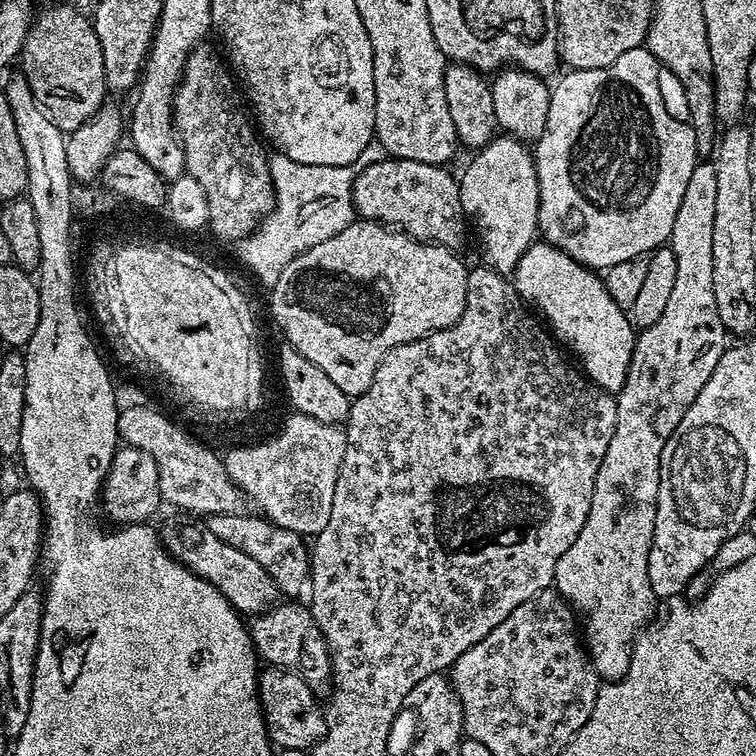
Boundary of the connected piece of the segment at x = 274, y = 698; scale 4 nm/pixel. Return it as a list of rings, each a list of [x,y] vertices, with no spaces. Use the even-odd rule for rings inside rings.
[[[265,667],[257,677],[260,706],[267,722],[268,737],[277,749],[302,748],[311,749],[324,736],[326,722],[324,708],[318,701],[317,693],[296,672],[285,668]]]

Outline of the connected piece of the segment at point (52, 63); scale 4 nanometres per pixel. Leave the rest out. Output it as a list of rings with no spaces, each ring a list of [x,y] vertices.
[[[56,4],[33,19],[18,57],[34,98],[65,134],[78,130],[106,103],[102,42],[98,42],[93,21],[68,4]]]

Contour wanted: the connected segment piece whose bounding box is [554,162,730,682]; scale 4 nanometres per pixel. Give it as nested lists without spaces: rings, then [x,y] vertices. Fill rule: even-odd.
[[[697,163],[694,174],[690,174],[690,183],[686,185],[686,194],[682,194],[682,206],[678,206],[678,214],[674,218],[674,230],[670,241],[670,246],[674,250],[674,258],[678,258],[678,279],[674,282],[674,291],[670,293],[670,299],[666,305],[666,310],[662,313],[662,318],[658,318],[658,322],[654,322],[654,326],[639,329],[636,345],[630,358],[630,370],[626,374],[626,382],[616,396],[614,438],[610,438],[610,446],[606,446],[606,458],[602,458],[602,466],[598,466],[598,478],[594,482],[594,498],[590,502],[590,514],[586,514],[586,526],[582,526],[582,530],[578,530],[578,538],[574,538],[574,546],[570,546],[570,550],[566,550],[566,554],[562,554],[562,558],[558,558],[554,581],[555,591],[559,592],[571,604],[573,612],[576,613],[579,623],[582,625],[582,640],[586,645],[588,658],[591,660],[597,676],[604,682],[620,680],[624,677],[630,666],[632,646],[636,643],[637,635],[653,623],[655,617],[652,615],[656,612],[658,597],[650,586],[648,555],[654,538],[654,518],[658,506],[662,450],[666,446],[670,434],[674,434],[678,422],[682,422],[686,410],[690,410],[694,398],[698,398],[698,390],[702,390],[702,386],[706,386],[706,378],[710,378],[710,374],[714,374],[714,366],[718,366],[718,358],[722,358],[724,349],[730,344],[729,333],[724,330],[722,318],[718,318],[718,302],[714,302],[714,201],[716,195],[718,195],[718,189],[715,163]]]

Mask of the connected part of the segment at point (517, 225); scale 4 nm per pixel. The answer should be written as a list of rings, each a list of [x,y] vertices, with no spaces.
[[[507,134],[497,135],[475,153],[464,176],[459,177],[464,215],[480,235],[483,267],[515,273],[522,254],[537,239],[540,222],[540,191],[536,161],[529,145]]]

